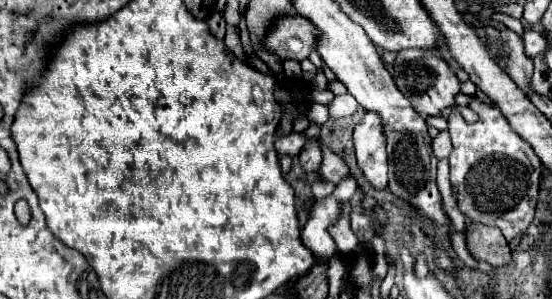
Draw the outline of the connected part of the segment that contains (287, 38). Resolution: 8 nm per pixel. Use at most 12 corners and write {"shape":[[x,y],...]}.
{"shape":[[281,17],[263,45],[281,61],[303,61],[317,29],[305,17]]}

